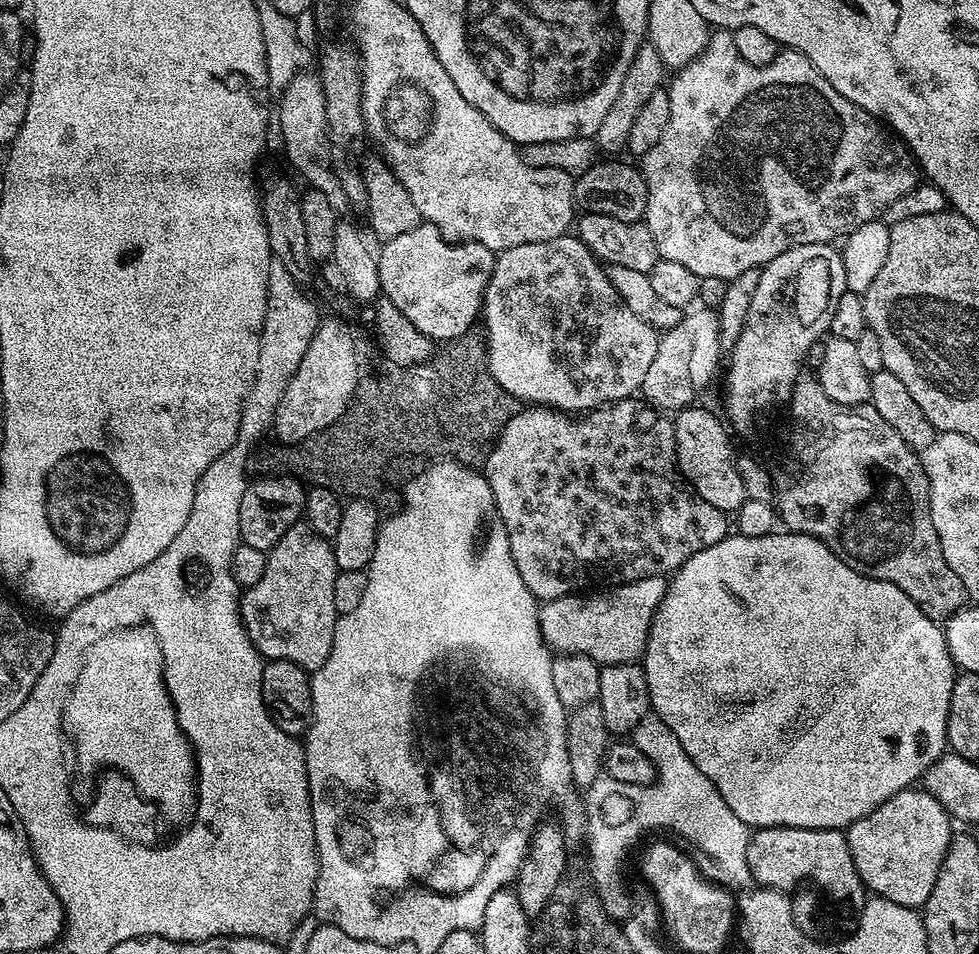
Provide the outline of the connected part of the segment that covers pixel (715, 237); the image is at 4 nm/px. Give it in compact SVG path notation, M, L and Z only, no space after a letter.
M716 30L708 37L708 45L686 66L675 69L666 84L670 98L670 122L666 122L666 130L662 130L662 138L654 142L654 146L639 161L638 167L644 173L646 190L646 210L643 223L648 225L650 234L654 234L656 248L660 259L678 262L686 266L686 270L694 270L700 278L722 278L735 282L739 276L747 274L751 268L763 269L778 254L803 244L827 244L836 239L847 238L864 223L879 221L884 211L892 202L902 198L908 191L918 185L918 165L916 157L908 149L903 140L897 138L881 121L871 116L866 110L854 106L806 58L806 54L795 50L782 50L770 62L770 66L750 66L750 62L742 62L734 50L734 38L731 31Z

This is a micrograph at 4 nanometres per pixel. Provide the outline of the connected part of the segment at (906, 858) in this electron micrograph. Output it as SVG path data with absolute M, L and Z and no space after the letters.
M913 786L894 794L846 829L850 854L865 889L879 899L923 909L954 835L954 821L929 792Z

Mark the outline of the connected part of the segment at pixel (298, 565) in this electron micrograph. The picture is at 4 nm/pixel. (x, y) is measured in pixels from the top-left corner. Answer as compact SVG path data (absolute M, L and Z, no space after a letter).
M301 522L290 526L286 534L266 554L266 570L264 576L254 582L241 595L240 598L240 620L244 628L250 633L252 645L260 653L265 661L285 660L294 662L305 672L311 674L317 672L330 658L330 646L334 642L334 626L338 609L336 609L336 576L338 569L336 559L332 553L329 541L309 528L307 523Z

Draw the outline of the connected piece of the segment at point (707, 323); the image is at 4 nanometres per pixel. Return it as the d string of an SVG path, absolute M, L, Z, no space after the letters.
M712 310L692 311L681 315L678 326L661 335L658 354L654 354L654 363L646 373L646 382L642 382L639 391L639 395L653 408L668 414L675 414L697 403L696 395L711 382L716 363L722 355L717 313Z

